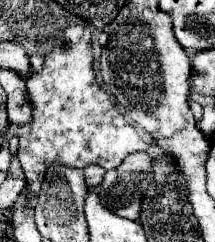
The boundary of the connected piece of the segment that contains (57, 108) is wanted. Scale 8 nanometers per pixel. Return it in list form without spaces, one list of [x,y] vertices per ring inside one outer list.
[[[85,26],[65,28],[67,48],[55,48],[45,56],[41,72],[31,74],[27,92],[33,104],[33,120],[21,126],[21,164],[27,178],[27,190],[39,194],[43,174],[53,162],[85,168],[99,164],[105,170],[117,168],[129,154],[147,150],[141,134],[113,106],[107,92],[95,80],[91,66],[91,32]]]

